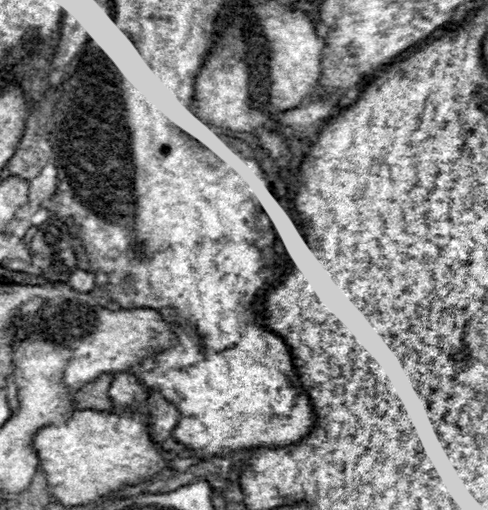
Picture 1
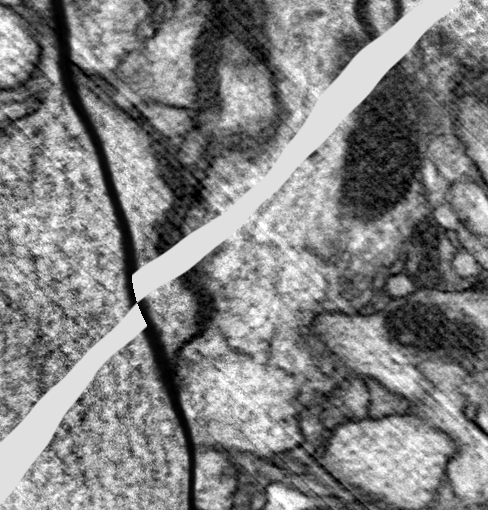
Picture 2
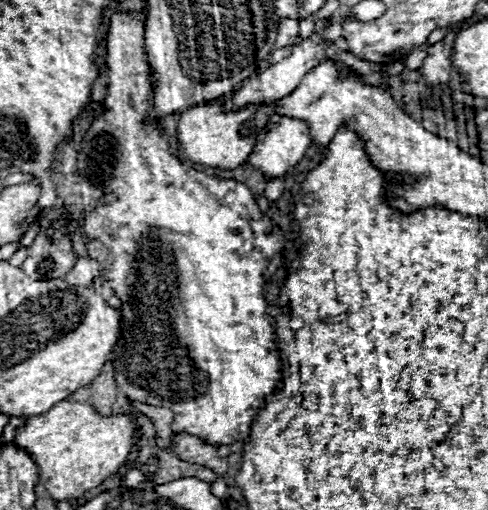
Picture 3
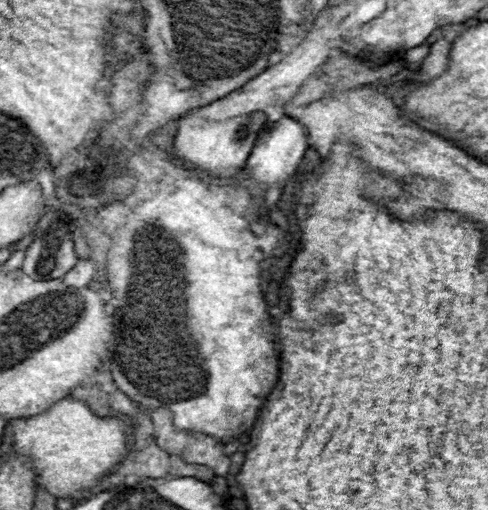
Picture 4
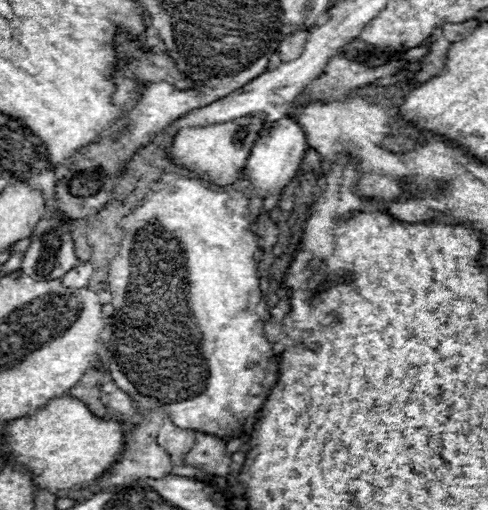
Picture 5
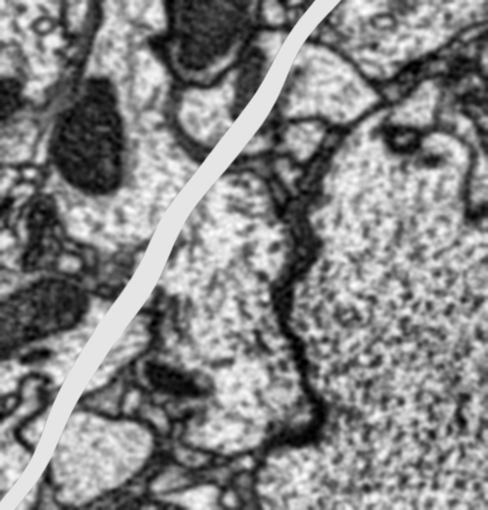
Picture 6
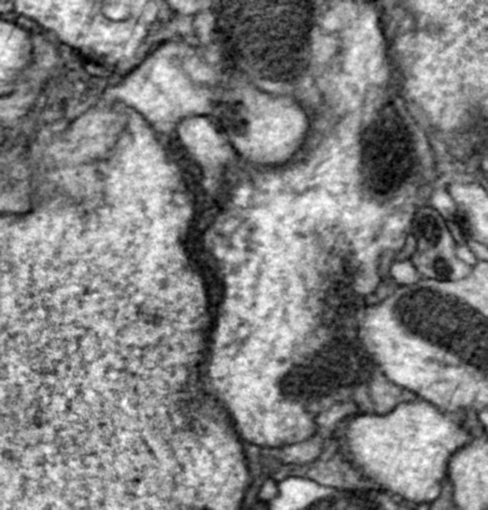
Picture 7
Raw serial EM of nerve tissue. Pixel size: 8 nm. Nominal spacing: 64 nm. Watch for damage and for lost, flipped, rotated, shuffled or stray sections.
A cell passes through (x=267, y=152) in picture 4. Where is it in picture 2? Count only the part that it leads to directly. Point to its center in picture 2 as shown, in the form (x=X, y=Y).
(x=170, y=122)

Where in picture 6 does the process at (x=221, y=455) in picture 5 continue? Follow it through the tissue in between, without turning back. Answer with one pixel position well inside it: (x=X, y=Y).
(x=194, y=460)

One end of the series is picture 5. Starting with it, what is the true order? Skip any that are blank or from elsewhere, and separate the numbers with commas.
5, 4, 3, 7, 6, 2, 1

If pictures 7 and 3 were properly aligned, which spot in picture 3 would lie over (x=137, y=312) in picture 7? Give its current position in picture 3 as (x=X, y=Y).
(x=350, y=312)

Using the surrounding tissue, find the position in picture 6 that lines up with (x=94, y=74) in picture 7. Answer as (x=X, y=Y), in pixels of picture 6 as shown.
(x=405, y=81)

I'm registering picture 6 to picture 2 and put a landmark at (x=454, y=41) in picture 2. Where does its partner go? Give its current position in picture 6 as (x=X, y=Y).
(x=25, y=28)

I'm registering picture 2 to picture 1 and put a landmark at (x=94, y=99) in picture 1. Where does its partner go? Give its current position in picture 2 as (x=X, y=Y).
(x=384, y=102)

